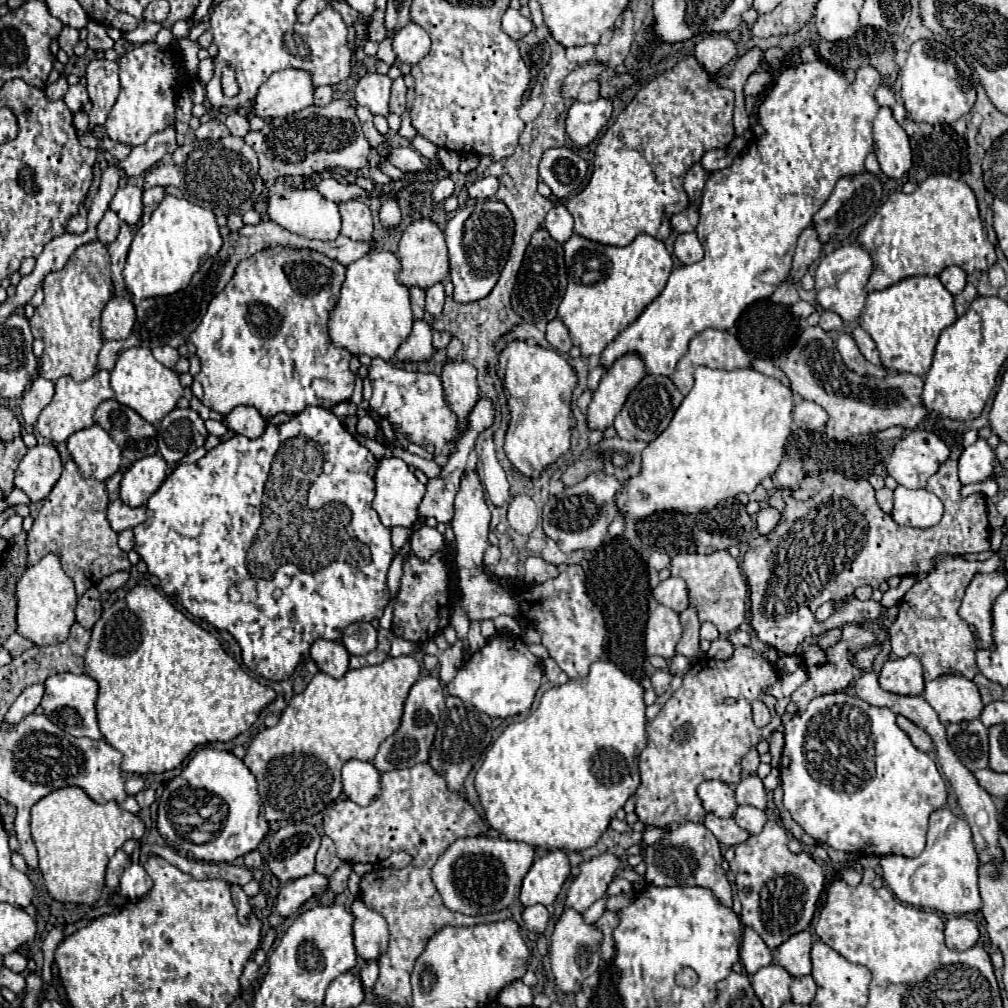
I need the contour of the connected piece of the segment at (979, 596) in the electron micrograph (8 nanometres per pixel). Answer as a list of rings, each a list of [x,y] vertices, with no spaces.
[[[991,572],[991,574],[975,574],[965,590],[959,616],[969,624],[977,648],[991,648],[993,644],[991,608],[1005,588],[1007,578],[1001,572]]]

